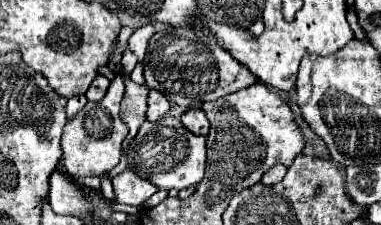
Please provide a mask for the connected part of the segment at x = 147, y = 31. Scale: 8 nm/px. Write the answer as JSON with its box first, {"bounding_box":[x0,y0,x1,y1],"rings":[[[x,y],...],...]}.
{"bounding_box":[128,25,154,57],"rings":[[[144,25],[140,29],[136,29],[128,41],[130,45],[130,51],[136,55],[136,57],[144,57],[146,53],[146,47],[148,47],[148,39],[154,35],[154,27],[152,25]]]}

